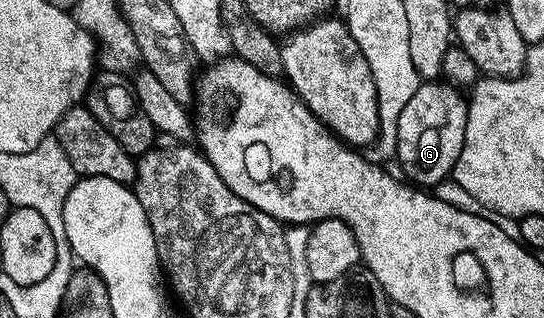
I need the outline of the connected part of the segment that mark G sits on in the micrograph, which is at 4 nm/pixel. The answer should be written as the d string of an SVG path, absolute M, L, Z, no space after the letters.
M447 81L422 82L399 115L395 155L403 174L419 187L435 187L446 180L462 153L469 118L468 100L454 84Z

